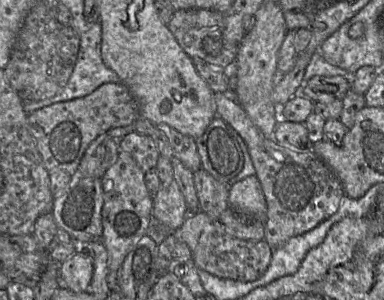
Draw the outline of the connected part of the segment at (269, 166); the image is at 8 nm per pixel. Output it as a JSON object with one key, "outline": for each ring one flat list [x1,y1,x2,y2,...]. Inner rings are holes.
{"outline":[[215,93,214,98,217,116,235,130,247,145,267,203,264,240,272,249,312,229,337,211,344,196,342,184,312,148,296,150,280,146,254,125,233,96]]}

